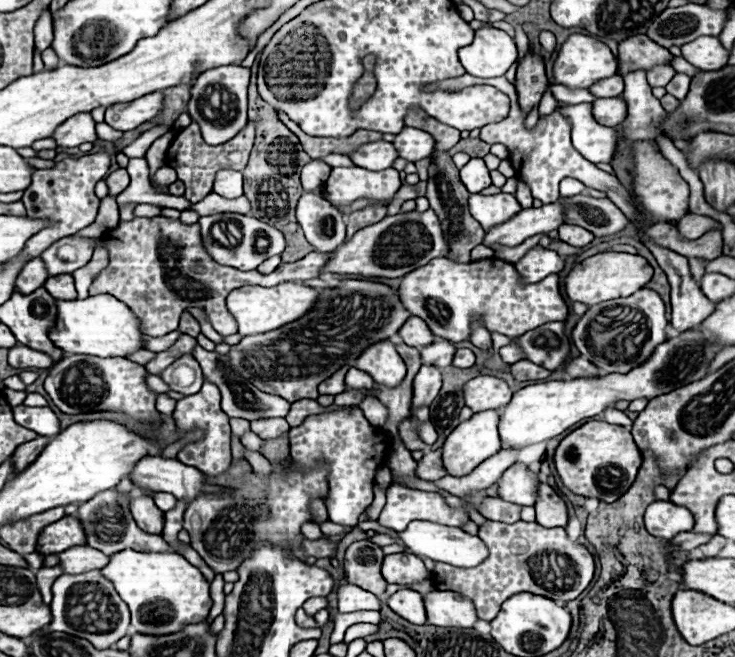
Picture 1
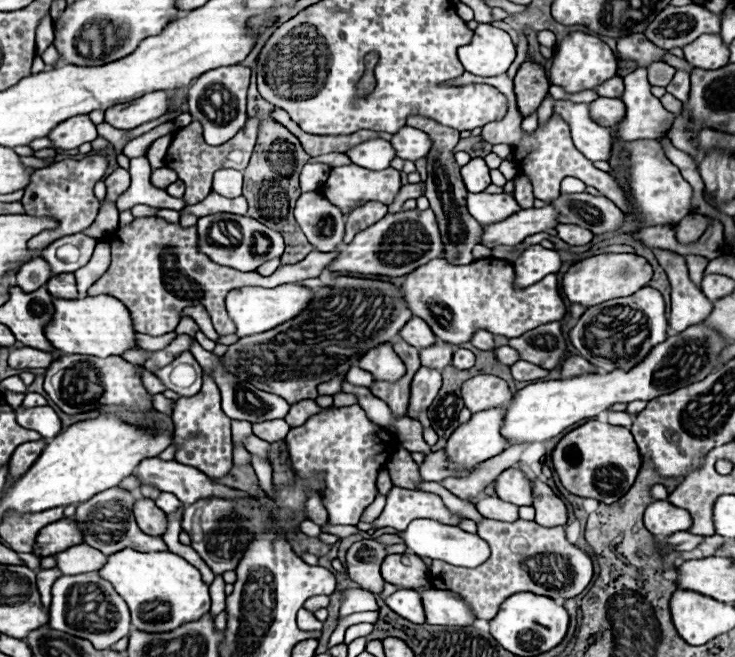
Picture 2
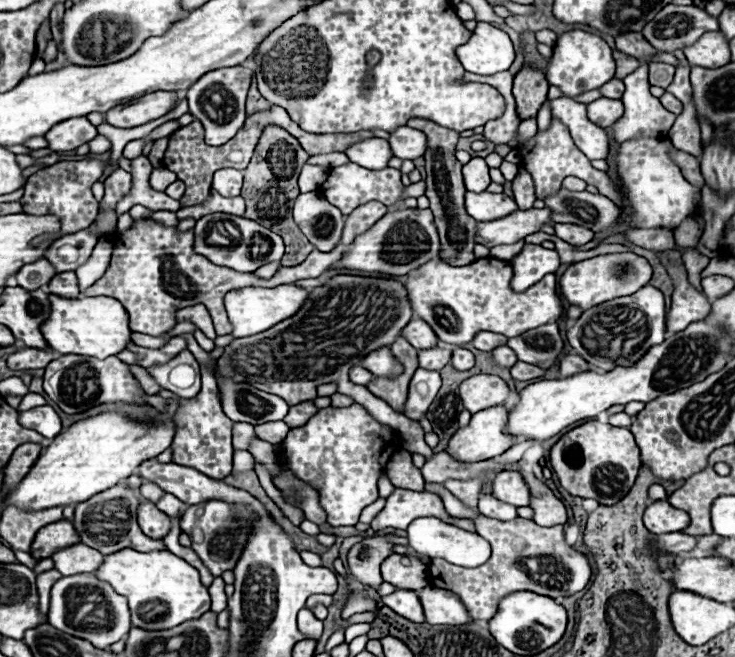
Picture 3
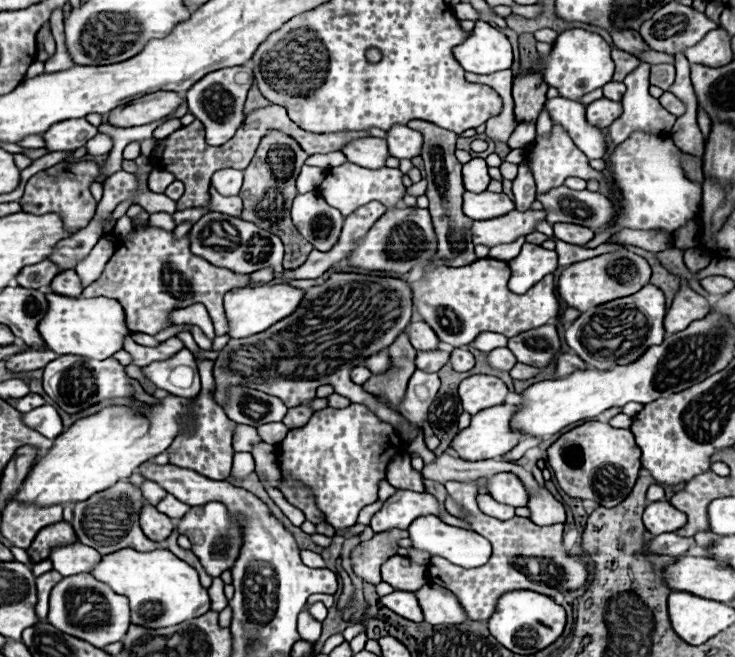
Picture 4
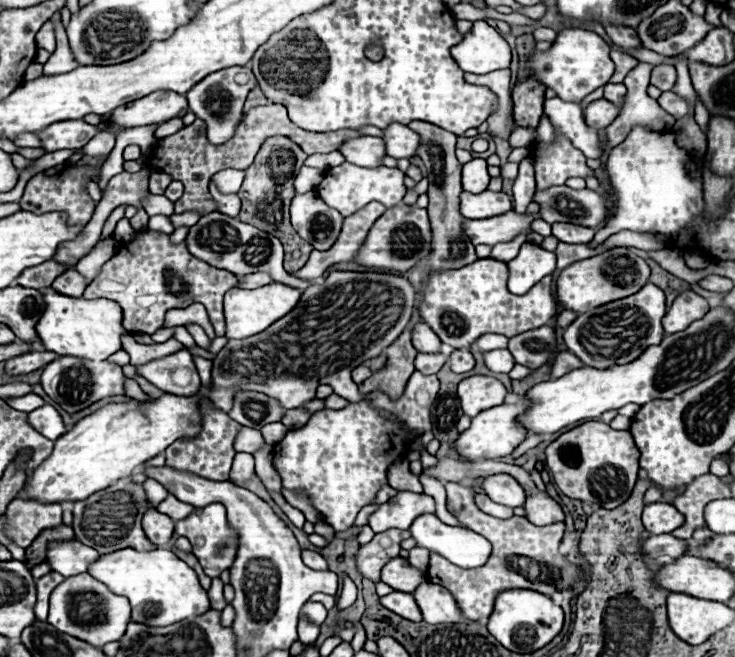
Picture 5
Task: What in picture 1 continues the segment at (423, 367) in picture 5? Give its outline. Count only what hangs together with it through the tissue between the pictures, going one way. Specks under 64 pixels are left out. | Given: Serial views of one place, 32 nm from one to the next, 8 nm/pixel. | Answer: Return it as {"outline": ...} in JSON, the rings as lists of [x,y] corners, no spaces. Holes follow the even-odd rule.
{"outline":[[[436,338],[432,342],[432,346],[426,346],[424,350],[420,350],[422,354],[422,364],[426,366],[436,366],[436,368],[446,368],[452,364],[452,358],[454,358],[454,344],[442,340],[442,338]]]}

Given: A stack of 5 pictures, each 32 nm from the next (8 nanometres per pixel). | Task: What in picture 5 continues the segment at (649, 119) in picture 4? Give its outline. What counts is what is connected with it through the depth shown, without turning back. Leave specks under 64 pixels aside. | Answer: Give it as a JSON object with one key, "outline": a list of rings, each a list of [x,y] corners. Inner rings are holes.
{"outline":[[[640,62],[624,78],[624,84],[628,88],[626,104],[620,110],[618,118],[604,130],[606,150],[618,146],[628,136],[632,126],[648,126],[650,130],[672,130],[676,120],[670,114],[664,114],[658,102],[646,94],[652,68],[654,64]]]}

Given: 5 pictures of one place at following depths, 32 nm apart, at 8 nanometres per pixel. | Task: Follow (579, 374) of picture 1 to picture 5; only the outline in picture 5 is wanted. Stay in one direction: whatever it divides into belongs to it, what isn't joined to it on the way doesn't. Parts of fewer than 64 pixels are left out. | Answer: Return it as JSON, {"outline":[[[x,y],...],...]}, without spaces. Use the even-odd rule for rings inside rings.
{"outline":[[[558,352],[554,362],[552,362],[552,378],[560,378],[562,374],[568,374],[570,370],[576,370],[580,366],[584,366],[584,364],[574,354]]]}

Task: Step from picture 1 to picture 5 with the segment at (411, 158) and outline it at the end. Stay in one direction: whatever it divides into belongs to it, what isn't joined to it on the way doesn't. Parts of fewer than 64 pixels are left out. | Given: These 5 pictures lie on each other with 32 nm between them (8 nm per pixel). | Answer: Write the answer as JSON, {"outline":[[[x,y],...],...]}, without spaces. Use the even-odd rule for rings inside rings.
{"outline":[[[392,122],[386,130],[384,130],[384,144],[386,144],[386,154],[392,158],[410,158],[416,154],[418,148],[418,140],[420,136],[416,132],[412,132],[408,126],[404,124],[396,124]]]}

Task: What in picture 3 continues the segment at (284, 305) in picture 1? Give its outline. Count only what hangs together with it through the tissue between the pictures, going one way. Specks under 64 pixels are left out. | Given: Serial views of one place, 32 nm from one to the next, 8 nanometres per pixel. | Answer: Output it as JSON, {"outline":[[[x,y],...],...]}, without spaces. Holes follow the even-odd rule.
{"outline":[[[282,284],[276,288],[248,286],[248,288],[228,292],[224,298],[224,304],[226,304],[230,324],[232,324],[232,336],[246,338],[246,336],[260,334],[260,332],[272,328],[276,322],[282,322],[284,318],[290,318],[292,314],[296,314],[296,310],[304,304],[306,296],[308,296],[308,292],[294,284]]]}

